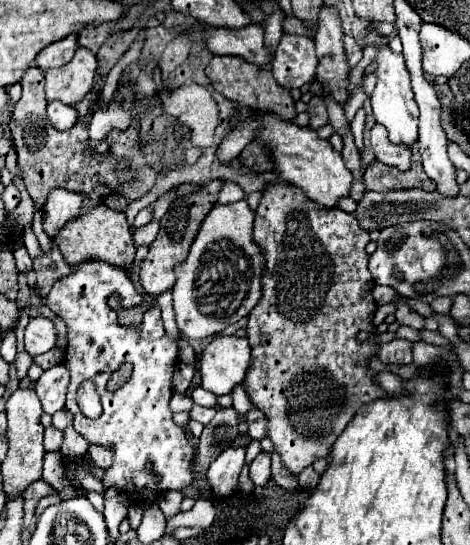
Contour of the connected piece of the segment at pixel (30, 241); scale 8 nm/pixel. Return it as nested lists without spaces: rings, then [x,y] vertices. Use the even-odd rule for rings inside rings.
[[[29,228],[27,232],[25,232],[25,240],[23,240],[23,244],[25,244],[25,248],[27,248],[27,252],[29,252],[29,256],[35,260],[37,256],[41,256],[41,246],[39,246],[39,242],[37,242],[37,238],[35,238],[35,234],[33,234],[33,230]]]

